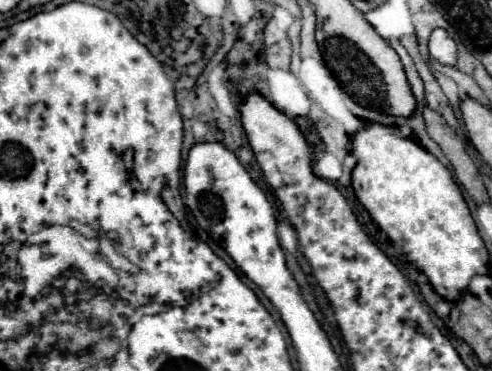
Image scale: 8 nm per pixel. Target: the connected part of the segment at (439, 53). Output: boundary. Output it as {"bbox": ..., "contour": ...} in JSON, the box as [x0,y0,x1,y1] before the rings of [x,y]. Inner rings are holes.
{"bbox":[429,28,457,66],"contour":[[[435,28],[429,38],[429,54],[439,64],[455,66],[457,64],[457,44],[443,28]]]}

